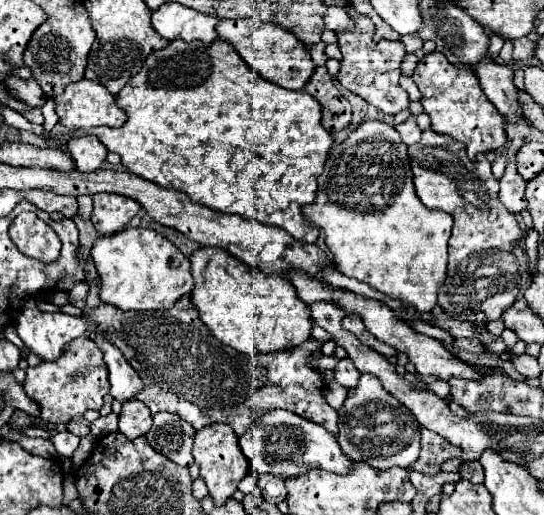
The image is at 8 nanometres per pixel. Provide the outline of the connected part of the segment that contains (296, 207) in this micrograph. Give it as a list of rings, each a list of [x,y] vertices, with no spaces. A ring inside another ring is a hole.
[[[174,39],[144,61],[144,67],[118,93],[116,105],[128,117],[120,129],[78,129],[60,138],[68,142],[72,137],[94,135],[108,151],[120,155],[130,173],[160,187],[182,191],[194,203],[280,227],[304,243],[318,239],[318,229],[302,217],[300,207],[316,199],[316,179],[334,141],[320,123],[320,105],[306,91],[288,91],[262,79],[222,39],[210,45]]]

